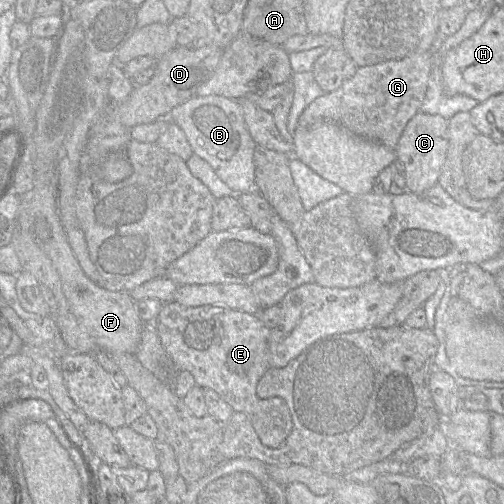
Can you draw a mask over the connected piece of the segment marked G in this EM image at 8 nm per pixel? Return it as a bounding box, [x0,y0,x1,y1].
[298,52,433,150]

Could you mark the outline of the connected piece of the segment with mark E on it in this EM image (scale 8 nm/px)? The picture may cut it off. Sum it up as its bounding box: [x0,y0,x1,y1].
[153,301,294,447]

